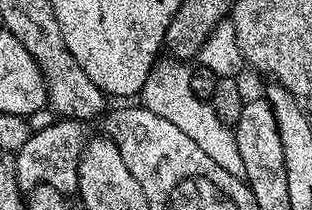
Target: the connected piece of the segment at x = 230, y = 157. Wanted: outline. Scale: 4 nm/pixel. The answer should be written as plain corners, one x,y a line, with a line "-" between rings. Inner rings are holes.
160,59
155,63
149,78
145,78
145,86
141,93
142,107
173,122
173,126
180,128
188,138
193,138
193,142
197,142
197,146
201,146
201,150
205,150
205,154
209,154
209,158
217,162
217,166
229,170
233,178
245,180
245,161
237,150
237,138
232,125
221,122
221,118
213,114
213,106
208,101
197,98
197,94
193,94
192,69
184,61
166,59

